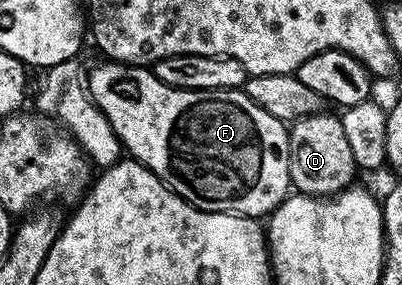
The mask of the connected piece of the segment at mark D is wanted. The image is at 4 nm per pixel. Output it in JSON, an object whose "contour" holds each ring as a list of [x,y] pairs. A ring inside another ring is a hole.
{"contour":[[[330,113],[307,114],[289,127],[290,184],[308,198],[329,198],[355,181],[356,167],[352,148],[348,148],[348,136],[344,136],[344,124],[337,113]]]}

